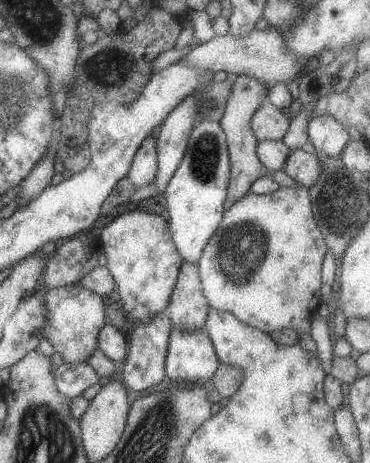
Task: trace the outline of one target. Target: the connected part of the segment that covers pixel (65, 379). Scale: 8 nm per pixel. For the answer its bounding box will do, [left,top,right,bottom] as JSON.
[55,362,100,399]

